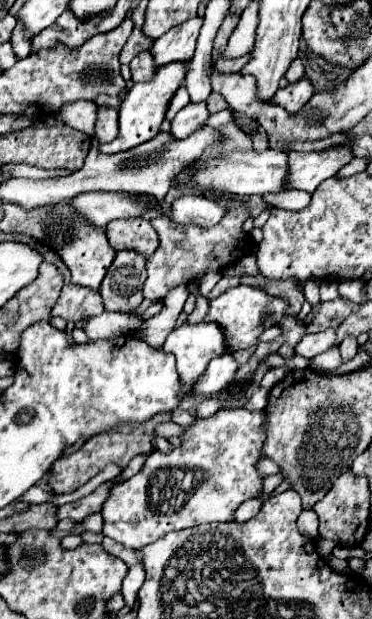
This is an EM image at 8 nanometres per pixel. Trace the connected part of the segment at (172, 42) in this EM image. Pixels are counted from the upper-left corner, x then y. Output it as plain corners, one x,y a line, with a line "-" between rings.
197,17
197,19
185,21
183,25
177,25
167,35
157,37
151,47
155,67
163,67
163,65
177,63
177,61
181,63
191,61
201,25
203,25
203,19

